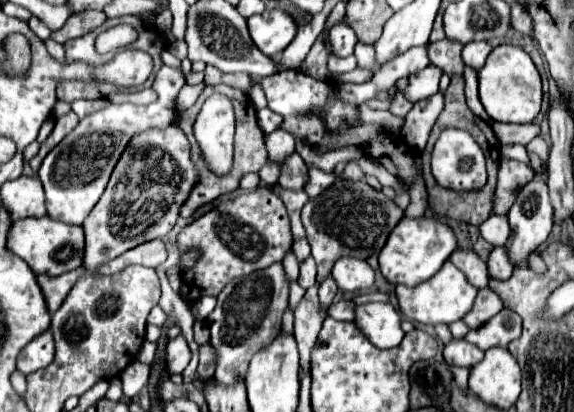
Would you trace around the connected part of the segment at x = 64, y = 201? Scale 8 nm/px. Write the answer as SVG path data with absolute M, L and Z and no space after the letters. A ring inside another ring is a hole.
M162 66L154 80L154 92L158 94L158 100L148 106L134 106L134 104L118 104L118 106L106 106L98 112L92 112L84 116L78 126L44 158L38 176L46 190L46 208L48 216L54 220L70 222L70 224L82 224L84 218L90 214L90 210L100 200L102 192L106 190L106 184L110 180L110 174L120 160L124 148L130 144L130 140L146 130L152 128L168 128L176 122L178 110L176 110L176 96L180 88L186 84L184 74L178 68Z

